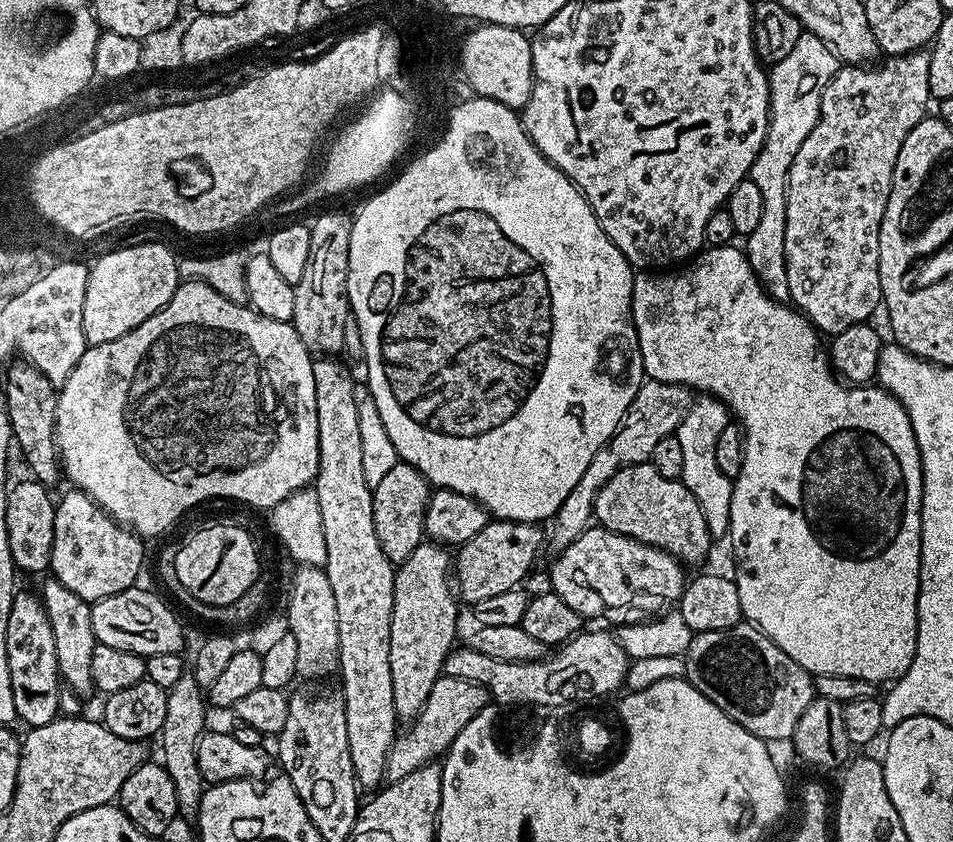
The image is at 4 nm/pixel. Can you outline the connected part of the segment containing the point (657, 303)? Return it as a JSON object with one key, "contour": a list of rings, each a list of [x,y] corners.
{"contour":[[[708,246],[691,262],[685,263],[675,270],[664,270],[659,274],[652,270],[637,271],[632,277],[632,317],[634,318],[634,326],[636,327],[638,342],[642,350],[645,377],[658,382],[682,384],[689,390],[716,397],[717,400],[721,400],[728,407],[729,413],[735,417],[743,431],[744,461],[740,467],[738,478],[732,485],[730,526],[728,527],[728,536],[730,541],[732,540],[732,552],[736,555],[734,579],[738,586],[738,602],[742,602],[743,619],[749,624],[756,625],[761,632],[765,632],[783,652],[790,654],[790,658],[794,658],[794,662],[798,662],[798,666],[802,666],[812,673],[813,677],[818,677],[822,674],[846,674],[846,678],[862,678],[863,680],[873,682],[881,682],[880,680],[895,682],[899,680],[902,674],[906,674],[910,662],[914,662],[914,650],[916,649],[916,607],[918,606],[918,590],[920,589],[920,507],[922,506],[922,486],[924,485],[918,442],[914,438],[914,430],[910,426],[910,418],[906,414],[906,410],[885,388],[879,386],[849,386],[847,383],[841,382],[832,370],[832,362],[828,359],[828,353],[822,347],[822,344],[820,348],[821,333],[816,331],[816,327],[804,317],[803,312],[795,307],[785,306],[781,301],[772,299],[764,291],[764,285],[761,284],[759,278],[754,274],[747,256],[744,255],[739,247],[714,248]]]}

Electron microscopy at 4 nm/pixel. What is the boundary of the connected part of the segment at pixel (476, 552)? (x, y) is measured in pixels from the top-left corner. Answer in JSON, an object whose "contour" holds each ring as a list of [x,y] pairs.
{"contour":[[[495,518],[489,519],[488,524],[486,526],[482,526],[482,530],[478,530],[478,534],[474,534],[474,538],[470,538],[470,542],[466,542],[465,544],[459,545],[457,554],[454,556],[454,576],[458,581],[458,596],[461,601],[464,600],[468,603],[468,606],[475,606],[478,602],[482,602],[482,598],[491,598],[494,596],[498,596],[498,594],[506,594],[506,590],[510,590],[511,588],[520,588],[523,585],[523,580],[527,578],[528,571],[532,568],[532,563],[536,560],[536,555],[540,552],[540,547],[543,544],[546,544],[546,532],[544,532],[539,523],[531,524],[530,522],[518,522],[517,520],[497,520]]]}

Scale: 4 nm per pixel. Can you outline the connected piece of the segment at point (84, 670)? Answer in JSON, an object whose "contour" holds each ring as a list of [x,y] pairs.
{"contour":[[[48,578],[48,581],[38,588],[38,595],[44,604],[46,616],[50,618],[50,628],[54,630],[54,652],[58,654],[60,679],[81,698],[88,698],[88,695],[96,692],[93,655],[97,643],[92,621],[92,604],[78,598],[74,590],[62,586],[62,582],[58,582],[55,578]]]}

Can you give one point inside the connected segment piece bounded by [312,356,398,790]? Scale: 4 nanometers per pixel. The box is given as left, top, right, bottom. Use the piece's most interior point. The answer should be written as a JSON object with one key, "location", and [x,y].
{"location":[362,578]}

